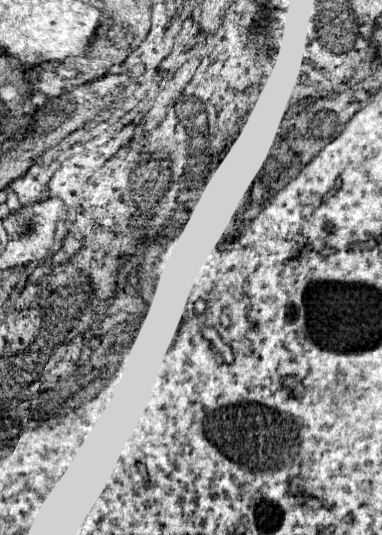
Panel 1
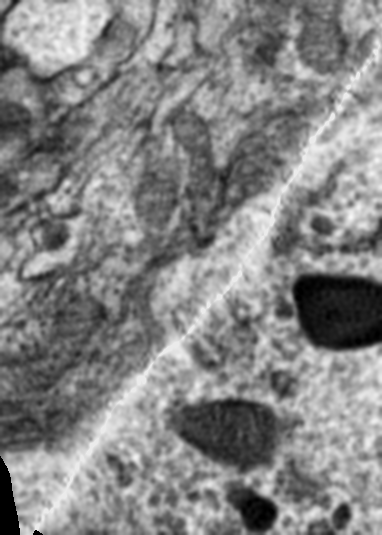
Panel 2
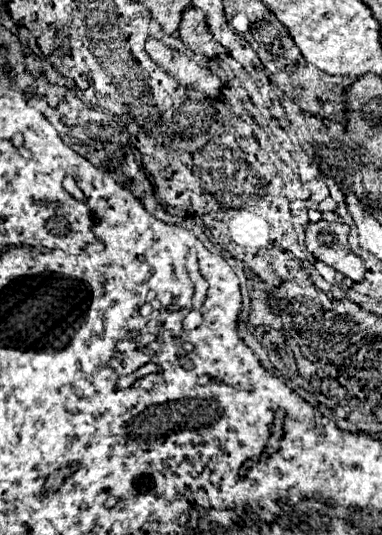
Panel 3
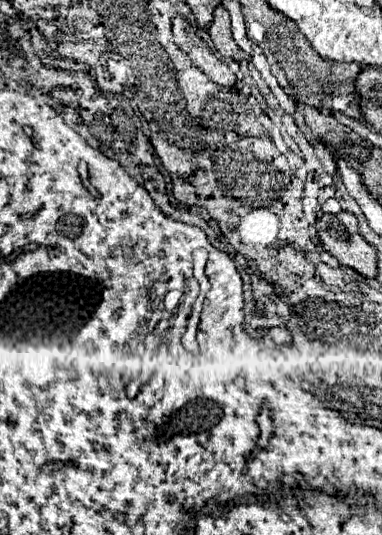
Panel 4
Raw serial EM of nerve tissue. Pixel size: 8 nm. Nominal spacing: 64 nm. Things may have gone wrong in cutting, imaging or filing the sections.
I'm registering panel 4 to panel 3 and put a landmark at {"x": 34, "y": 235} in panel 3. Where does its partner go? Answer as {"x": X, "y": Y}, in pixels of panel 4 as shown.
{"x": 49, "y": 235}

